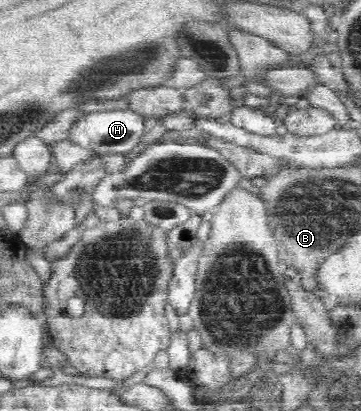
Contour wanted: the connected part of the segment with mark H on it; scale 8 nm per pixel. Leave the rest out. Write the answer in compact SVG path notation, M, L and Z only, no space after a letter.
M131 108L127 110L106 110L103 112L86 113L75 124L69 140L87 148L94 148L100 154L114 155L126 153L134 149L146 135L146 118Z

